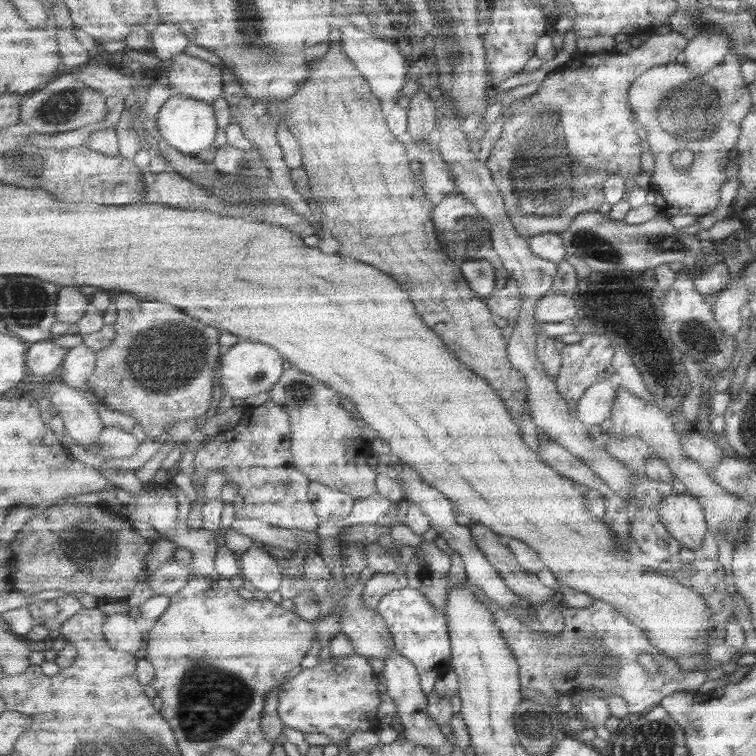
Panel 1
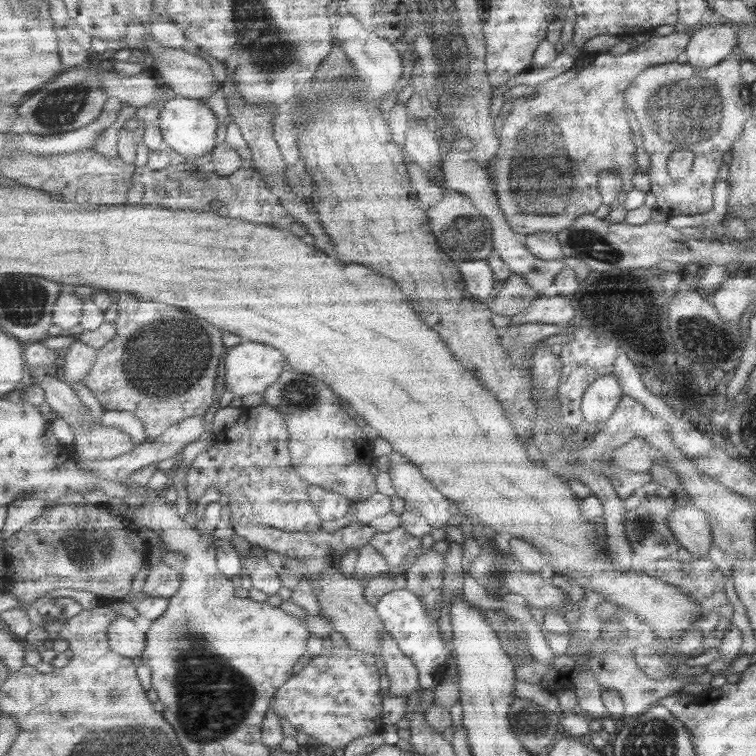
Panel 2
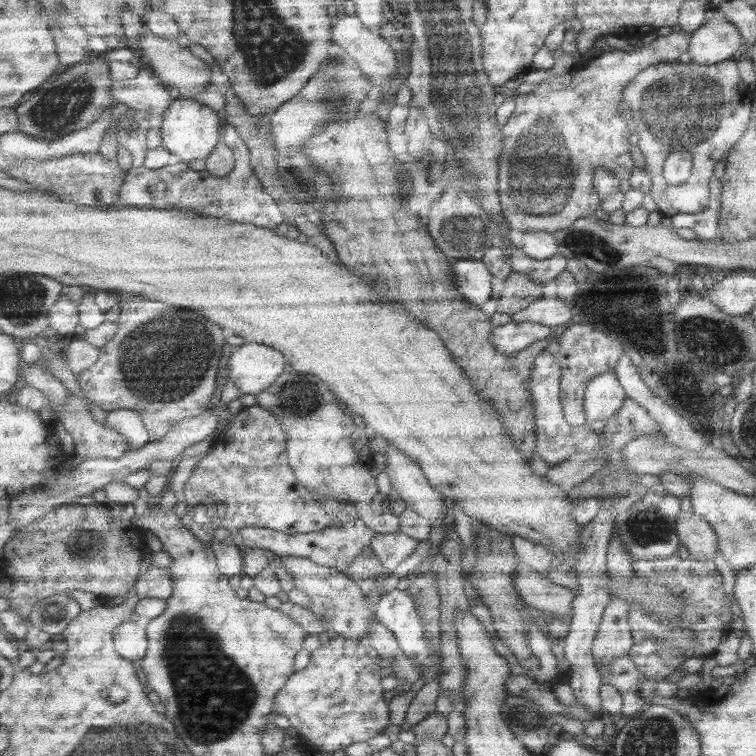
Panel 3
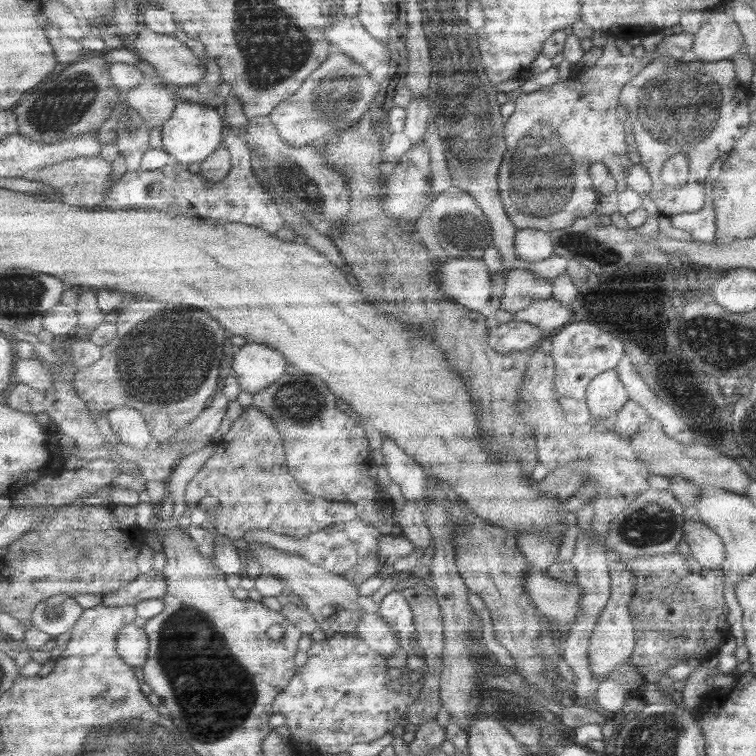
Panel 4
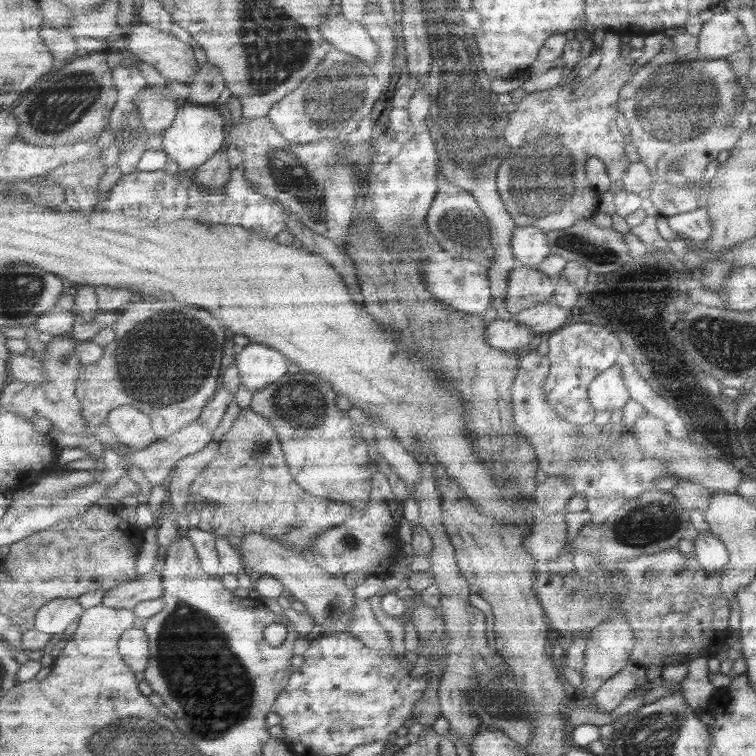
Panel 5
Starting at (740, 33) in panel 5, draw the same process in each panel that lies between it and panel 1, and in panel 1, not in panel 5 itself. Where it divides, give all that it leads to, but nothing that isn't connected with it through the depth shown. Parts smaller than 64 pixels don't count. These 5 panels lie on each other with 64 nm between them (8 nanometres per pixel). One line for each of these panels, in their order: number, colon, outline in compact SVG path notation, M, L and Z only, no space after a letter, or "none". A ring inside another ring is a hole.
1: M697 34L689 40L685 50L685 64L693 76L709 74L713 68L725 60L729 50L729 40L723 34Z
2: M709 26L691 34L687 46L687 64L697 70L709 70L721 64L735 46L735 28Z
3: M711 14L689 38L689 56L695 66L715 66L729 60L729 56L743 48L745 40L739 36L737 26L721 16Z
4: M725 12L723 14L707 14L707 18L703 20L701 28L693 34L693 46L691 46L691 52L697 56L697 62L725 62L729 60L729 56L733 56L739 48L741 48L741 38L739 36L741 30L737 30L737 22L727 16Z

